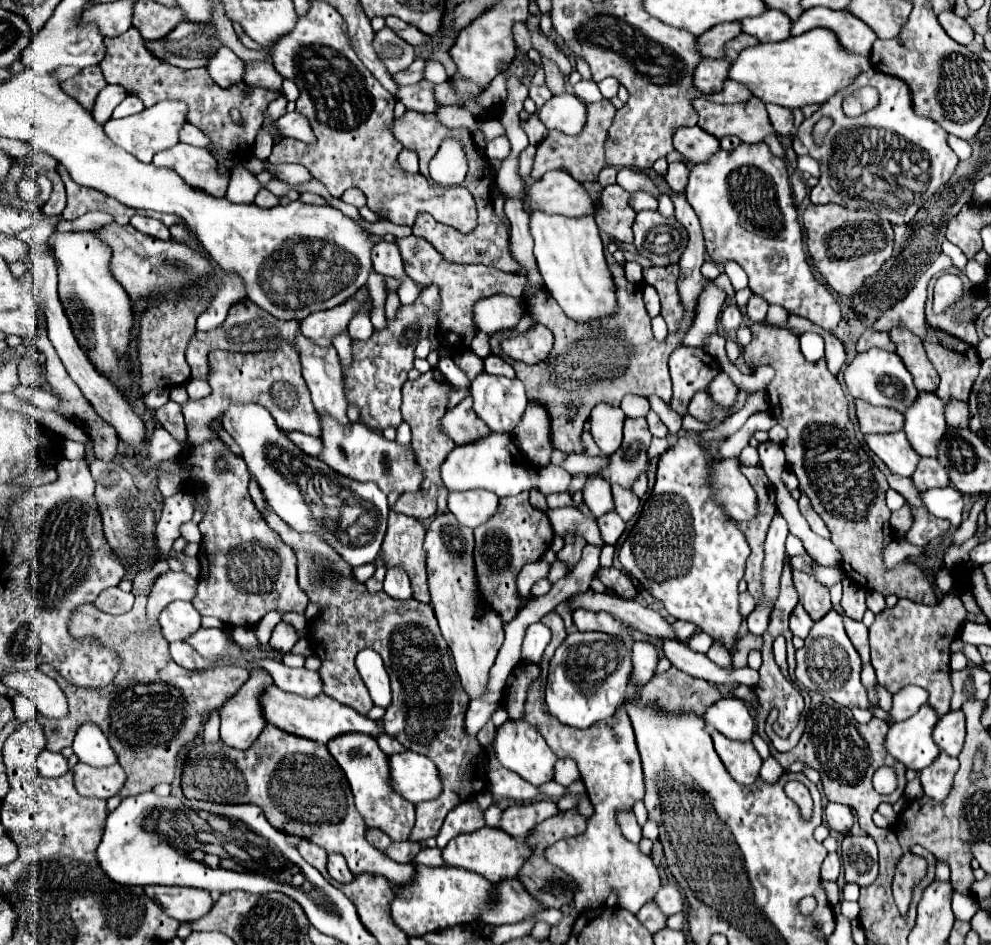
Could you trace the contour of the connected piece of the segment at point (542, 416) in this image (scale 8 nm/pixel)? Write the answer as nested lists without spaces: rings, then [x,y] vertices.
[[[528,403],[526,413],[520,425],[514,429],[516,433],[516,447],[534,463],[534,465],[548,465],[550,463],[550,429],[548,429],[548,413],[538,403]]]

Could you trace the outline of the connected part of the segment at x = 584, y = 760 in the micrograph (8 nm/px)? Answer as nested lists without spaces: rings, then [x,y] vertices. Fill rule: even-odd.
[[[542,677],[530,683],[522,719],[530,721],[530,725],[542,733],[558,757],[570,757],[576,761],[586,785],[586,793],[594,805],[594,815],[588,819],[586,831],[578,837],[562,839],[550,845],[546,849],[546,859],[574,879],[578,889],[574,893],[574,905],[578,911],[602,907],[608,893],[618,891],[618,905],[630,913],[636,913],[644,903],[652,901],[660,887],[660,877],[652,859],[644,857],[638,845],[630,843],[618,829],[618,811],[632,811],[634,805],[644,797],[644,777],[630,719],[624,707],[620,707],[620,711],[610,715],[606,723],[596,723],[586,731],[566,727],[550,715],[544,701],[544,687],[546,681]]]

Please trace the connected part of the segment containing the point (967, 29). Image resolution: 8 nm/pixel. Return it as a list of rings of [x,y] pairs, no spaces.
[[[942,11],[942,13],[938,15],[938,21],[940,21],[940,25],[944,27],[944,31],[946,31],[954,41],[958,41],[960,45],[970,45],[970,43],[972,43],[972,39],[974,39],[972,27],[970,27],[964,19],[960,19],[954,11]]]

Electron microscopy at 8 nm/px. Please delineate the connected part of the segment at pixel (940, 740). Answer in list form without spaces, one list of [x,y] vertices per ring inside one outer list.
[[[956,711],[956,713],[948,713],[944,715],[936,727],[934,727],[934,743],[938,745],[940,751],[944,751],[950,757],[958,757],[958,753],[962,751],[964,745],[964,713]]]

